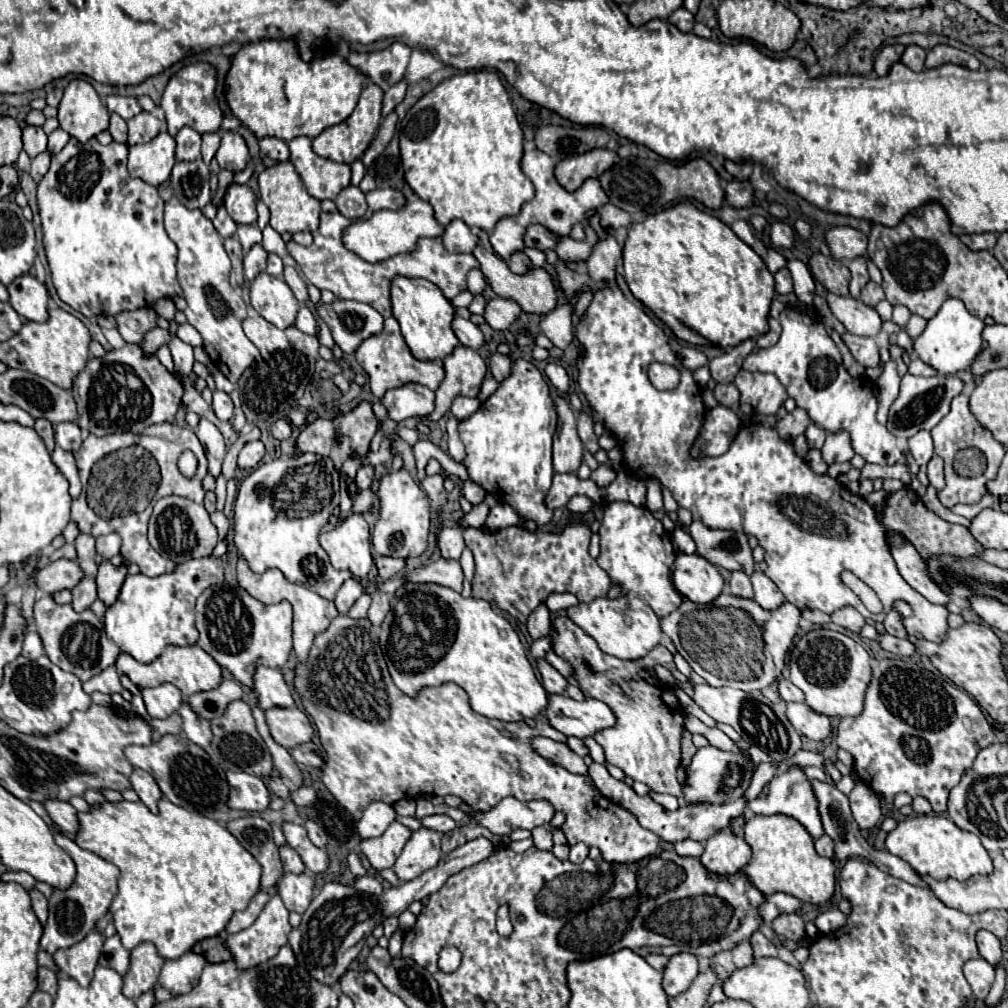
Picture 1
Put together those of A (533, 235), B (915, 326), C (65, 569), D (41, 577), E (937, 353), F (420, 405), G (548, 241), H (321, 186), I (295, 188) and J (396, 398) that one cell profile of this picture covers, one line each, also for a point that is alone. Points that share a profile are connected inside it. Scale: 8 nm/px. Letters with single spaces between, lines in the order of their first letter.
A G
B
C D
E
F J
H
I

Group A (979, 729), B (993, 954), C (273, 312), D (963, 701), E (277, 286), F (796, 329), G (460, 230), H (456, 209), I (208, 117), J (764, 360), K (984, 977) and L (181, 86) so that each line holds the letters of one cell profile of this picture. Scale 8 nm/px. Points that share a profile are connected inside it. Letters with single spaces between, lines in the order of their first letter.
A D
B
C E
F J
G
H
I L
K

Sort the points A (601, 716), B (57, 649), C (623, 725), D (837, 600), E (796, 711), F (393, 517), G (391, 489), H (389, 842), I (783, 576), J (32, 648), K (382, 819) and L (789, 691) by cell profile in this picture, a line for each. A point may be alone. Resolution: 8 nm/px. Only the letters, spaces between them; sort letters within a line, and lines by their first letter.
A
B
C
D I
E
F G
H
J
K
L

